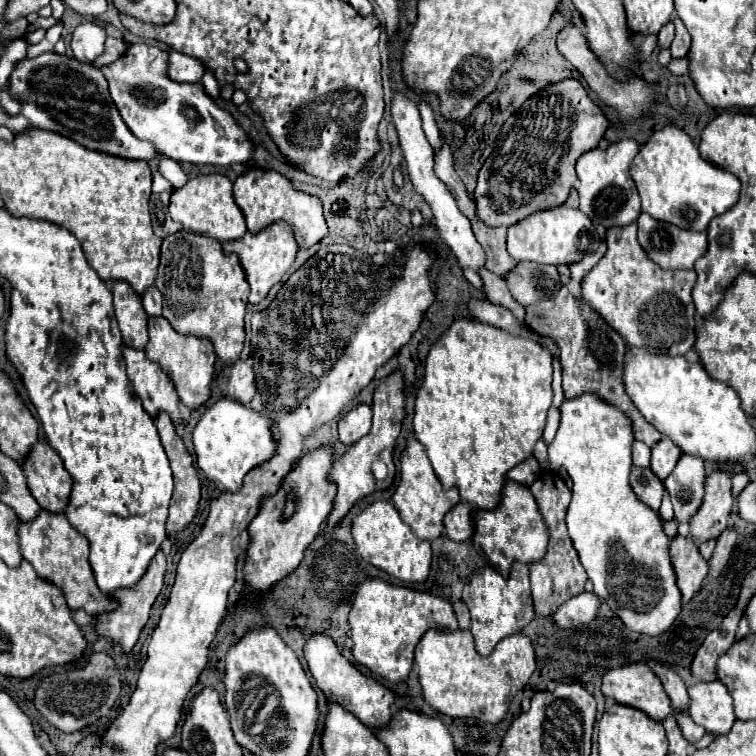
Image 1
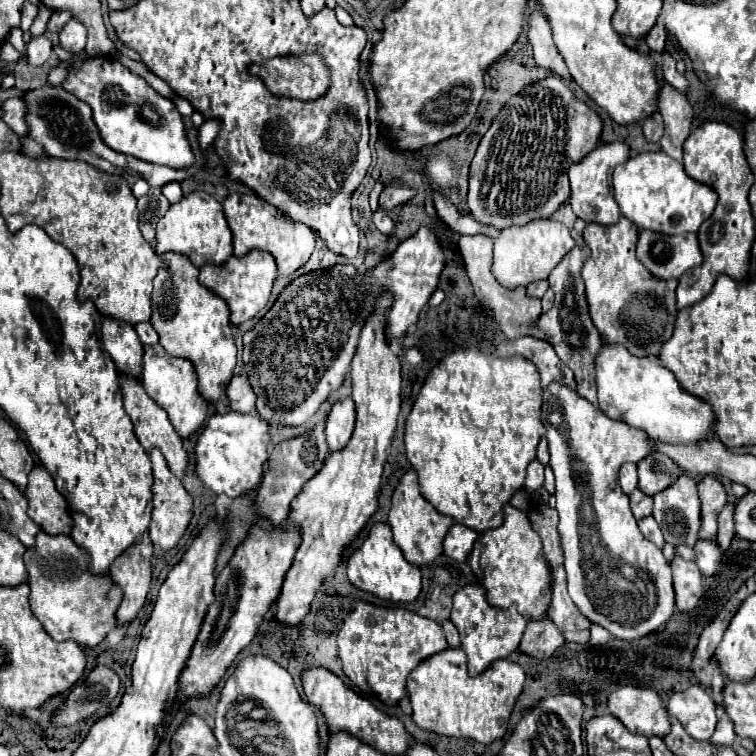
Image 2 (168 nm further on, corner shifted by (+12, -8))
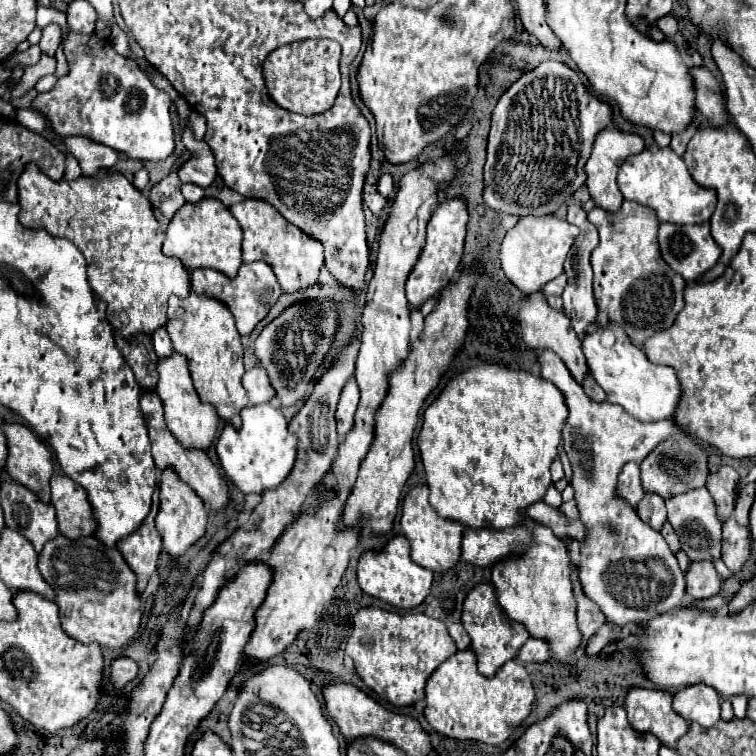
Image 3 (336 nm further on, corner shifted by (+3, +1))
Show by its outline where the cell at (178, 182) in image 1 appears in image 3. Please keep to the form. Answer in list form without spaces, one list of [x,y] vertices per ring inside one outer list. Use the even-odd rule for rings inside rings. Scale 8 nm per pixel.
[[[185,183],[181,187],[181,191],[183,191],[183,197],[187,201],[201,201],[203,199],[203,189],[197,187],[197,185],[193,185],[193,183]]]

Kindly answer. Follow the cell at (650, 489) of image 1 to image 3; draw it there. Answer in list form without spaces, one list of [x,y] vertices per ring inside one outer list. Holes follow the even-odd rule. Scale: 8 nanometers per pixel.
[[[645,493],[645,497],[639,501],[637,505],[637,513],[639,517],[653,529],[661,529],[661,525],[667,521],[667,513],[665,513],[665,503],[663,497],[657,493]]]

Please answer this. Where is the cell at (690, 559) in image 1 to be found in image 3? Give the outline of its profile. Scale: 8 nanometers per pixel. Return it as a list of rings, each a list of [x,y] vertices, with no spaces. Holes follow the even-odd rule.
[[[693,561],[685,573],[685,579],[687,579],[687,595],[695,599],[717,595],[723,583],[711,561]]]

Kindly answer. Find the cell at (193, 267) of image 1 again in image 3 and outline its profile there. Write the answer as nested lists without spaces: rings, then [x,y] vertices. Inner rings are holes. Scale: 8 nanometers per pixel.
[[[191,289],[185,299],[175,295],[169,299],[167,315],[167,333],[173,341],[173,349],[189,359],[189,369],[199,399],[215,405],[221,419],[229,421],[231,425],[241,425],[239,411],[249,405],[249,399],[241,385],[241,377],[245,373],[241,335],[237,333],[229,307],[225,307],[223,301],[215,301],[213,297],[195,293]]]

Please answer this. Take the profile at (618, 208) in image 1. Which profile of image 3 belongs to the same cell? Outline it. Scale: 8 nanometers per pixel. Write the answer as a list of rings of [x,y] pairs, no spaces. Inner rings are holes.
[[[603,129],[597,139],[595,139],[595,145],[593,145],[593,153],[585,165],[585,173],[587,173],[587,189],[589,189],[589,195],[595,203],[595,207],[601,207],[609,213],[615,213],[621,203],[623,203],[623,195],[619,191],[619,185],[617,185],[617,171],[619,171],[619,165],[633,153],[641,153],[645,149],[645,141],[643,137],[635,135],[635,133],[623,133],[619,129]]]

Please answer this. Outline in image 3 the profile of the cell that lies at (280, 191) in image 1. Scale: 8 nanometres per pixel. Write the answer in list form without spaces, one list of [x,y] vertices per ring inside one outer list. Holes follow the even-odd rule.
[[[257,197],[243,199],[241,203],[231,205],[229,211],[233,213],[233,217],[239,221],[243,229],[243,261],[245,263],[257,261],[257,259],[269,261],[285,293],[299,291],[319,279],[319,269],[323,265],[323,243],[321,241],[309,237],[299,227],[285,221],[285,217],[281,217],[281,213],[273,209],[273,205]]]

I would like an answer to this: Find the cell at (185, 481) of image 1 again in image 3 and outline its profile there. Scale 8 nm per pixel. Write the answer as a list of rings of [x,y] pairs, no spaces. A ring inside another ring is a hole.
[[[167,467],[161,471],[161,481],[159,481],[159,513],[155,517],[155,525],[157,531],[163,537],[163,549],[173,555],[179,557],[187,551],[189,545],[193,545],[203,533],[205,533],[205,525],[207,525],[207,509],[201,501],[201,497],[185,483],[181,483],[177,479],[177,473],[173,467]]]

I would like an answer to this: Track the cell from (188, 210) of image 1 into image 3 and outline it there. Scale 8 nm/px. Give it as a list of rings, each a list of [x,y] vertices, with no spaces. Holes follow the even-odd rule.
[[[205,197],[203,201],[197,203],[185,203],[173,215],[165,233],[163,253],[179,257],[187,269],[211,267],[225,273],[227,277],[235,277],[239,265],[243,263],[241,241],[243,241],[241,227],[237,225],[237,219],[229,213],[229,209],[219,199]]]

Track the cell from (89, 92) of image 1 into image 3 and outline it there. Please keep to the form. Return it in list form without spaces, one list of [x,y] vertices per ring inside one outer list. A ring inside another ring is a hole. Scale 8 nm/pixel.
[[[199,141],[195,145],[195,153],[191,155],[189,161],[185,161],[185,165],[179,167],[177,171],[181,183],[193,183],[193,185],[201,185],[207,187],[215,175],[215,155],[211,151],[211,147],[205,141]]]

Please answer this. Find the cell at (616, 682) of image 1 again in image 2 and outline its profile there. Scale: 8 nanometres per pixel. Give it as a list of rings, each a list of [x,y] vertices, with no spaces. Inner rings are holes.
[[[622,686],[608,698],[608,710],[632,734],[640,734],[646,738],[664,738],[664,734],[668,734],[670,730],[664,700],[648,688]]]

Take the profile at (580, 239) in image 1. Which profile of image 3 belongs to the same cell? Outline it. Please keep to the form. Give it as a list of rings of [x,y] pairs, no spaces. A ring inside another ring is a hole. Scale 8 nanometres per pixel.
[[[545,215],[545,217],[521,217],[517,225],[507,231],[499,259],[501,259],[501,269],[505,271],[507,279],[521,291],[521,293],[535,293],[541,291],[543,285],[557,275],[563,273],[563,263],[565,257],[579,235],[579,229],[563,219],[557,219],[555,215]]]

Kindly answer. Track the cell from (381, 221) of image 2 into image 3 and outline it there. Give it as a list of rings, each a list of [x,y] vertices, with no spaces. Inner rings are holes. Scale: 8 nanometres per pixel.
[[[363,193],[363,201],[367,203],[373,215],[381,215],[381,211],[389,205],[389,199],[383,197],[381,193]]]

